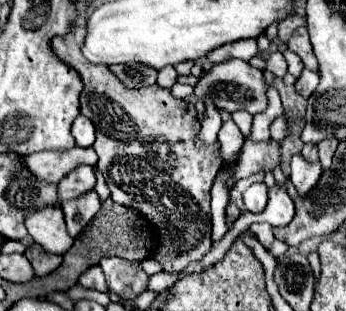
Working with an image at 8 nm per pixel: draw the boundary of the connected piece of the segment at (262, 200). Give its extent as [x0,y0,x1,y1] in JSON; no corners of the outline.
[243,182,267,212]

